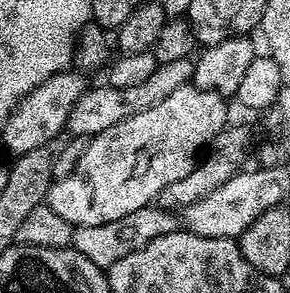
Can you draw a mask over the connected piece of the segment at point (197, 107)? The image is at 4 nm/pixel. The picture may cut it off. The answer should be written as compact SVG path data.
M193 84L176 88L171 94L164 96L164 100L152 104L147 110L120 120L120 124L89 139L83 145L86 147L83 148L74 171L64 175L59 182L49 183L45 203L74 228L108 224L151 205L157 199L158 193L168 188L168 184L184 180L184 176L194 170L199 155L227 129L226 102L227 99L223 95Z

